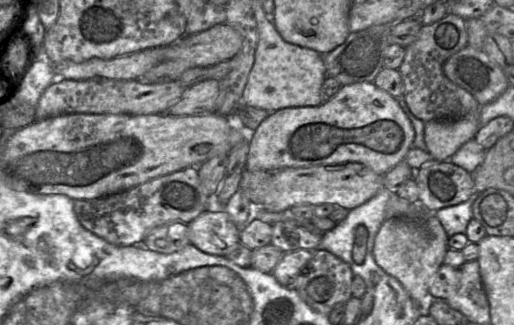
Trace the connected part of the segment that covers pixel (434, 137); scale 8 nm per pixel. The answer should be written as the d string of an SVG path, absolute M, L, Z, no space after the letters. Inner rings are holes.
M480 109L457 120L425 122L424 142L433 160L448 160L480 128Z

